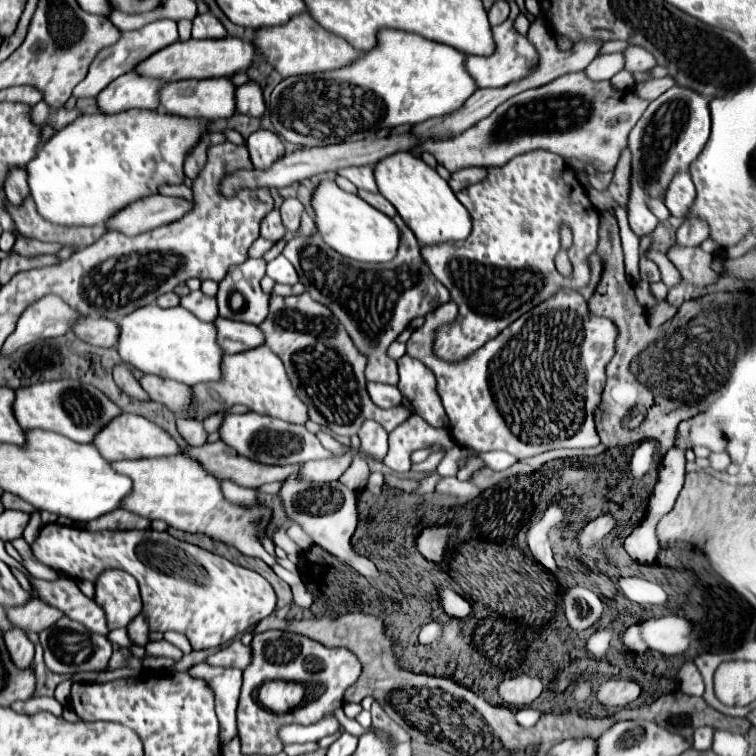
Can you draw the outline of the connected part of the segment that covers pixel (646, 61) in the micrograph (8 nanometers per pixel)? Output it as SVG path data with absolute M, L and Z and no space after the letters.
M627 46L623 50L625 56L625 70L629 72L647 72L649 68L653 68L657 62L653 60L653 56L649 56L649 52L645 52L643 48L637 46Z

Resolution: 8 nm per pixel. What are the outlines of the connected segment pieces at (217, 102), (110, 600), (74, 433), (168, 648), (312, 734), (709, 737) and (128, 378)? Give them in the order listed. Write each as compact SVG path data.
M227 78L167 82L159 90L159 108L163 108L163 112L167 112L167 114L179 114L185 118L205 118L205 120L229 118L235 114L233 90L235 90L235 86Z
M107 570L97 578L93 600L105 612L109 630L127 626L143 608L137 580L121 570Z
M53 380L17 388L13 400L13 414L23 430L41 428L67 436L75 442L91 442L93 436L109 420L121 414L121 410L101 390L93 388L91 384L81 384L77 380Z
M167 640L149 642L145 648L147 648L149 656L167 656L167 658L173 658L173 660L179 660L183 656L183 652L179 648L175 648L173 644L169 644Z
M325 716L311 726L283 726L281 738L285 744L291 742L317 742L325 736L331 736L339 730L339 722L335 716Z
M709 726L697 728L695 736L693 736L693 748L709 750L711 744L713 744L713 734L715 734L715 728L709 728Z
M125 364L115 366L113 378L115 378L117 386L119 386L125 394L129 394L131 398L137 398L137 400L141 400L141 402L149 400L149 394L147 394L147 392L141 388L141 384L131 376L131 372L125 368Z

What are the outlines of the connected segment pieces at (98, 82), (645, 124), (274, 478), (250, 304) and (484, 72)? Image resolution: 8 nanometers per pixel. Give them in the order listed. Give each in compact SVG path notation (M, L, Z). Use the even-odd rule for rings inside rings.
M157 20L157 22L151 22L147 26L143 26L141 30L135 30L135 32L123 32L121 40L109 48L103 48L99 54L97 54L97 60L93 60L91 68L89 68L89 74L85 76L85 80L81 84L77 84L73 88L73 96L75 98L89 98L89 96L97 96L111 80L119 78L121 74L127 74L135 68L137 62L149 58L151 54L155 54L157 50L173 44L179 40L179 34L177 34L177 24L173 20Z
M673 86L667 92L663 92L659 98L651 100L649 108L643 112L639 122L629 132L627 142L633 154L629 226L639 238L651 234L659 222L647 208L647 200L663 194L671 178L677 172L689 168L689 164L699 156L701 148L707 144L709 132L711 132L709 100L681 86Z
M213 442L199 448L181 448L183 456L193 458L203 466L203 470L217 480L231 480L243 488L259 488L267 482L279 482L283 476L299 470L299 466L263 466L237 456L227 444Z
M247 260L237 268L229 268L227 278L219 282L215 296L219 316L249 324L261 324L269 312L269 294L259 286L265 276L265 260Z
M507 20L499 26L491 28L493 42L495 42L495 52L491 56L465 56L465 68L469 70L469 76L475 80L477 86L481 88L499 88L509 82L515 82L523 76L527 76L535 66L537 66L537 52L527 40L527 36L519 36L513 30L513 22Z

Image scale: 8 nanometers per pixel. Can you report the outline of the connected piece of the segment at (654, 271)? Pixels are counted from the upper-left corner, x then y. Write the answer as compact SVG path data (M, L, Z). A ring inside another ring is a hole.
M641 258L639 272L641 272L641 280L647 282L647 284L653 284L653 282L659 282L661 280L658 266L653 264L651 260L647 260L647 258Z

